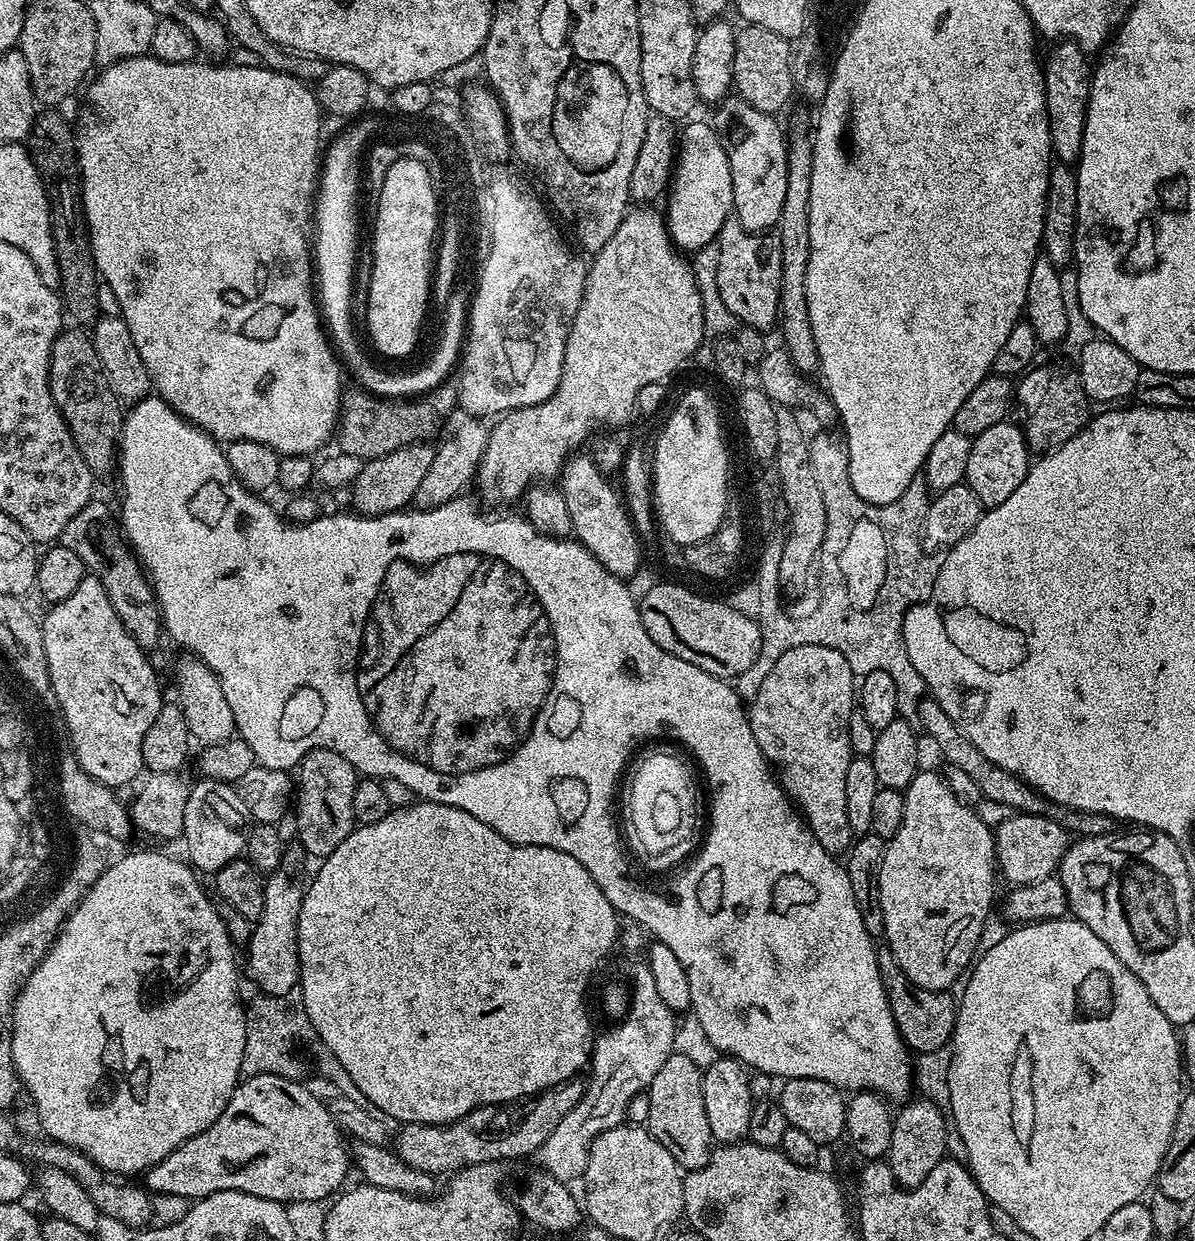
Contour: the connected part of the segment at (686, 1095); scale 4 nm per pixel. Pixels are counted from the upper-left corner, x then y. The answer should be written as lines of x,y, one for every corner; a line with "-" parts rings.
673,1051
672,1056
666,1058
662,1070
658,1070
658,1074
654,1074
654,1082
650,1082
646,1093
650,1098
650,1114
646,1127
650,1135
658,1138
658,1142
662,1142
666,1150
670,1150
674,1162
678,1162
681,1169
691,1170
706,1166
714,1151
714,1141
710,1134
710,1122
706,1118
706,1102
702,1098
704,1074
701,1065
696,1065
686,1053
680,1051

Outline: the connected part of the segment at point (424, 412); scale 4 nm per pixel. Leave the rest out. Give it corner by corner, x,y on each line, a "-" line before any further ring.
365,390
343,393
338,421
339,451
346,455
357,455
365,462
394,454
407,444
431,441
436,432
436,412
424,398
397,398
373,395

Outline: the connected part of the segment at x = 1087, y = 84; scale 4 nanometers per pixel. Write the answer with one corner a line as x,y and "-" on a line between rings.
1062,40
1042,64
1044,73
1044,93
1046,94
1046,110
1050,126
1050,142
1053,157
1061,165
1075,165
1082,154
1082,138
1086,130
1086,114
1088,99
1092,89
1093,65
1088,65
1089,57
1083,48
1073,40

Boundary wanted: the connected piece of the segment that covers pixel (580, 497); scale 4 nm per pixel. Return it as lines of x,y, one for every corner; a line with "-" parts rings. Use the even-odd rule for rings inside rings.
576,454
565,463
562,473
562,491
570,510
570,522
575,539
602,562
610,574
629,578
640,568
640,543
636,526
622,499
621,493
612,489
613,481
603,476
594,466
591,455

